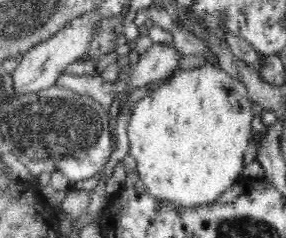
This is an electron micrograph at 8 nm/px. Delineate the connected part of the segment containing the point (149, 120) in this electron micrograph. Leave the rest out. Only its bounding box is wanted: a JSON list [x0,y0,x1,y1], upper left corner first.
[127,65,254,207]

